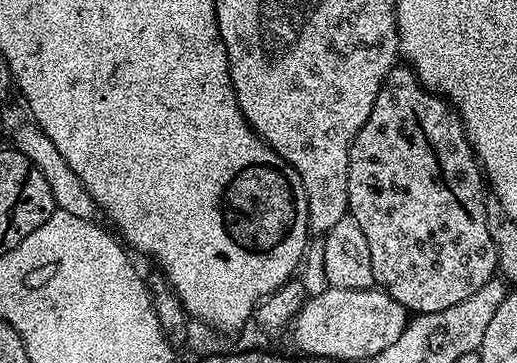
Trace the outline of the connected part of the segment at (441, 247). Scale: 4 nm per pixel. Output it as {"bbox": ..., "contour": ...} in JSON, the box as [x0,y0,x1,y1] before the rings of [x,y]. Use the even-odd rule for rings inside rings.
{"bbox":[347,63,498,315],"contour":[[[403,63],[396,64],[395,68],[389,71],[383,89],[377,95],[377,103],[373,103],[373,111],[369,111],[369,119],[365,119],[365,127],[357,131],[349,155],[347,208],[350,217],[357,219],[361,231],[365,231],[365,239],[369,243],[369,259],[373,259],[375,285],[415,315],[445,311],[445,307],[453,307],[469,299],[474,293],[484,292],[490,286],[487,284],[490,283],[491,276],[496,276],[498,263],[498,253],[486,227],[485,203],[485,178],[475,152],[471,149],[463,120],[440,94],[425,89],[411,68]]]}

